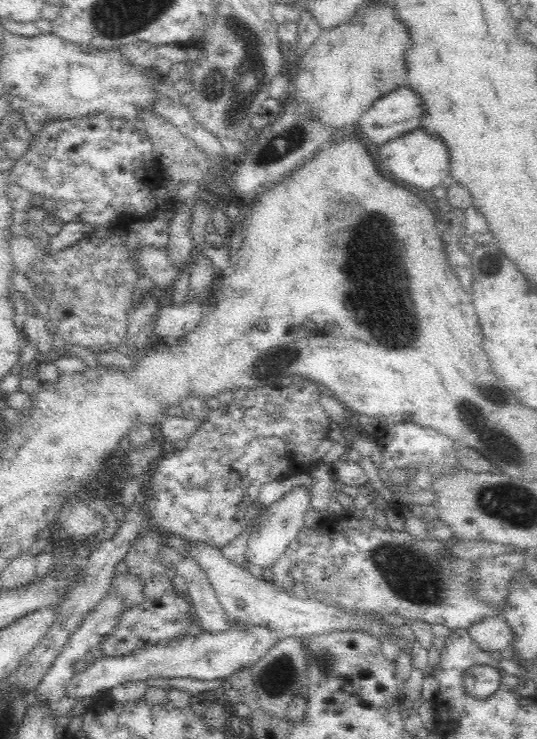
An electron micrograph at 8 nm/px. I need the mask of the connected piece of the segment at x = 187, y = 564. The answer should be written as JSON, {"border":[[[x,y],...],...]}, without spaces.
{"border":[[[185,555],[184,560],[174,571],[188,581],[185,596],[192,603],[195,622],[203,633],[218,633],[233,629],[233,624],[226,619],[225,611],[213,586],[208,583],[206,573],[197,565],[196,560],[191,560]]]}

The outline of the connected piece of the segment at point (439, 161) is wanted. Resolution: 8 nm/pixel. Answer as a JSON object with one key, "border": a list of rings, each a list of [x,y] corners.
{"border":[[[422,128],[392,139],[380,146],[378,164],[390,172],[390,176],[399,184],[425,194],[433,188],[438,188],[445,177],[449,176],[449,151],[440,136],[430,135]]]}

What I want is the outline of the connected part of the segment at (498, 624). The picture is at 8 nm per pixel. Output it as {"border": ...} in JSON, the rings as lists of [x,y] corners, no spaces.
{"border":[[[502,616],[484,618],[467,630],[474,643],[485,652],[502,652],[514,642],[512,629]]]}

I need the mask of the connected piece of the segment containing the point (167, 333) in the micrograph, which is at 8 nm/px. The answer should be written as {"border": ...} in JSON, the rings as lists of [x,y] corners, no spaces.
{"border":[[[162,299],[153,322],[153,337],[158,341],[173,341],[192,332],[201,321],[202,305],[189,300],[184,305],[173,305]]]}

